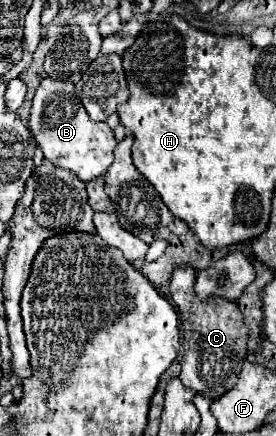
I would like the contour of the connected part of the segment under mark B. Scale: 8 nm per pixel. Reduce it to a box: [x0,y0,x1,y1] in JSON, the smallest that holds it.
[29,77,117,181]

